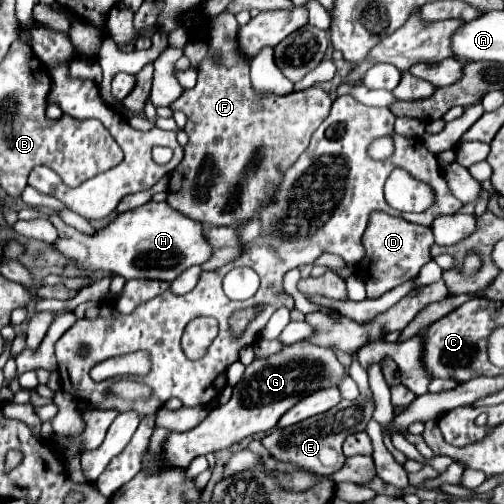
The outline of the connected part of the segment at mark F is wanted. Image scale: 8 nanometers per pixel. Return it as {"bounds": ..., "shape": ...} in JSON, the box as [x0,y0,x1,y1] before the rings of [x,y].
{"bounds":[167,13,331,227],"shape":[[[221,13],[211,21],[207,29],[209,51],[197,69],[199,81],[171,105],[173,111],[183,111],[187,115],[183,131],[189,141],[185,145],[183,161],[169,173],[167,203],[173,205],[175,211],[203,225],[235,227],[245,223],[247,217],[253,217],[261,203],[265,205],[265,197],[273,193],[285,169],[309,147],[311,135],[331,111],[331,97],[321,87],[309,87],[285,97],[257,97],[249,81],[249,63],[239,55],[235,45],[237,29],[239,25],[231,13]]]}

